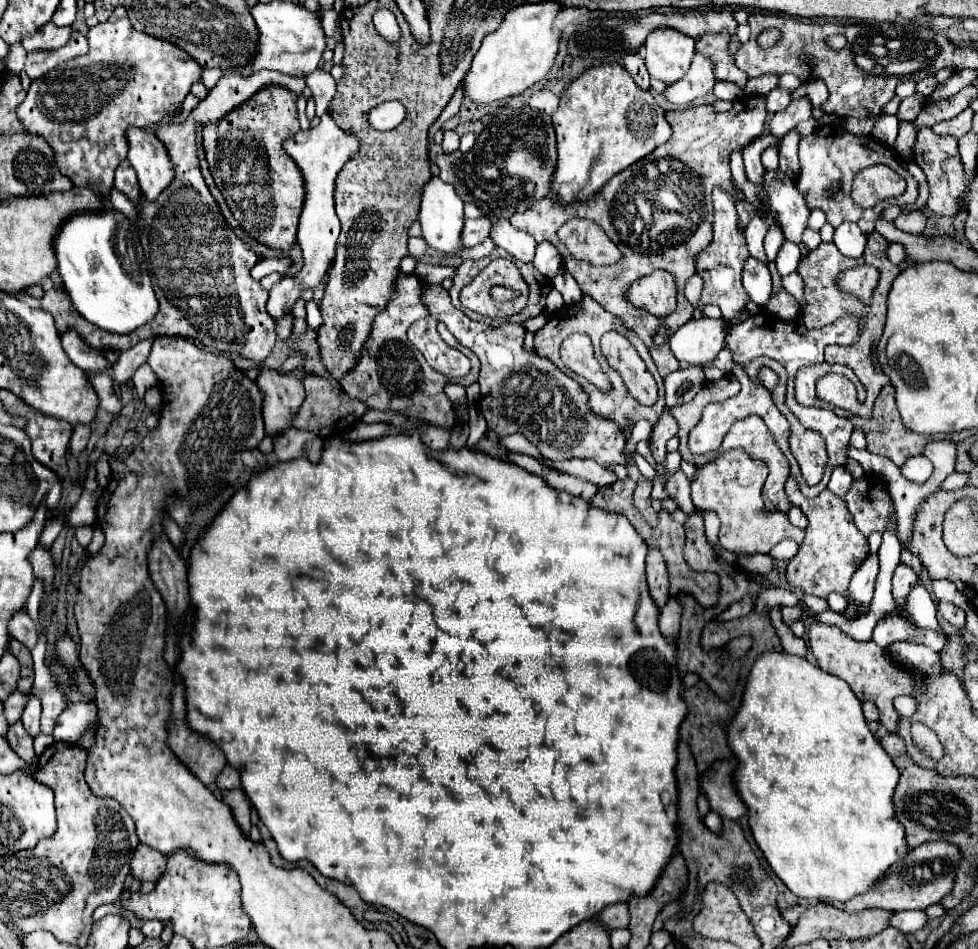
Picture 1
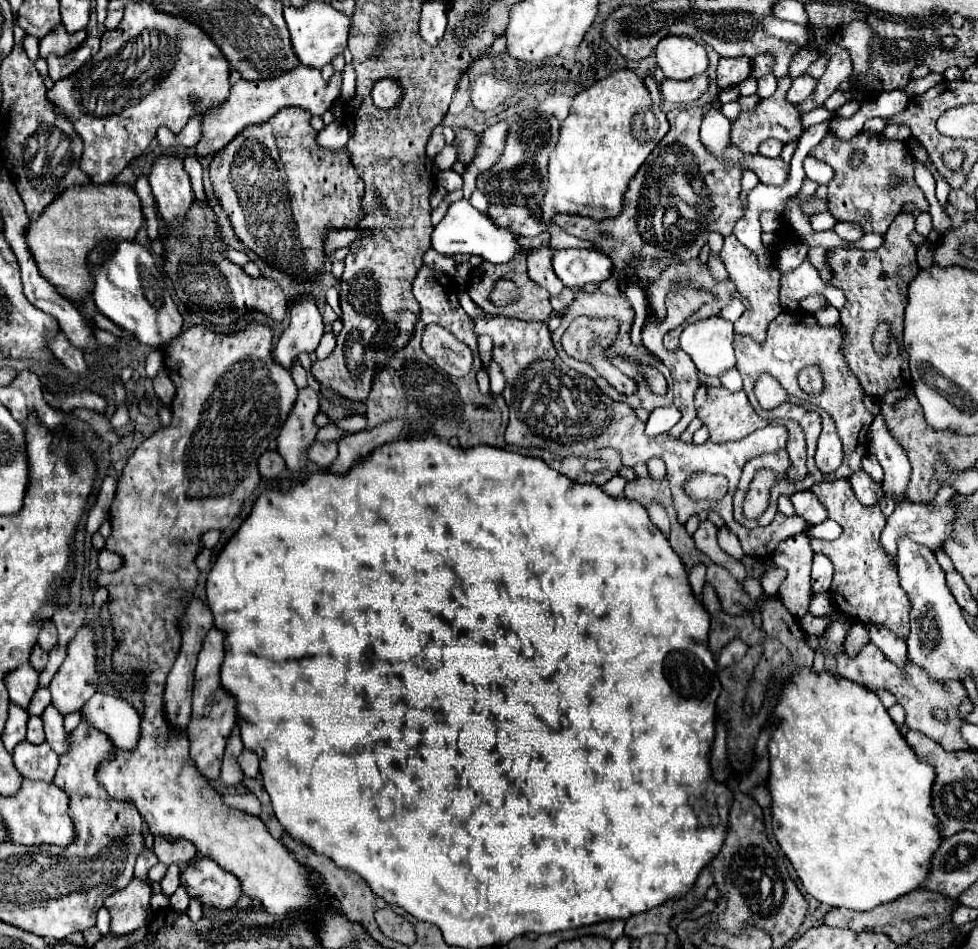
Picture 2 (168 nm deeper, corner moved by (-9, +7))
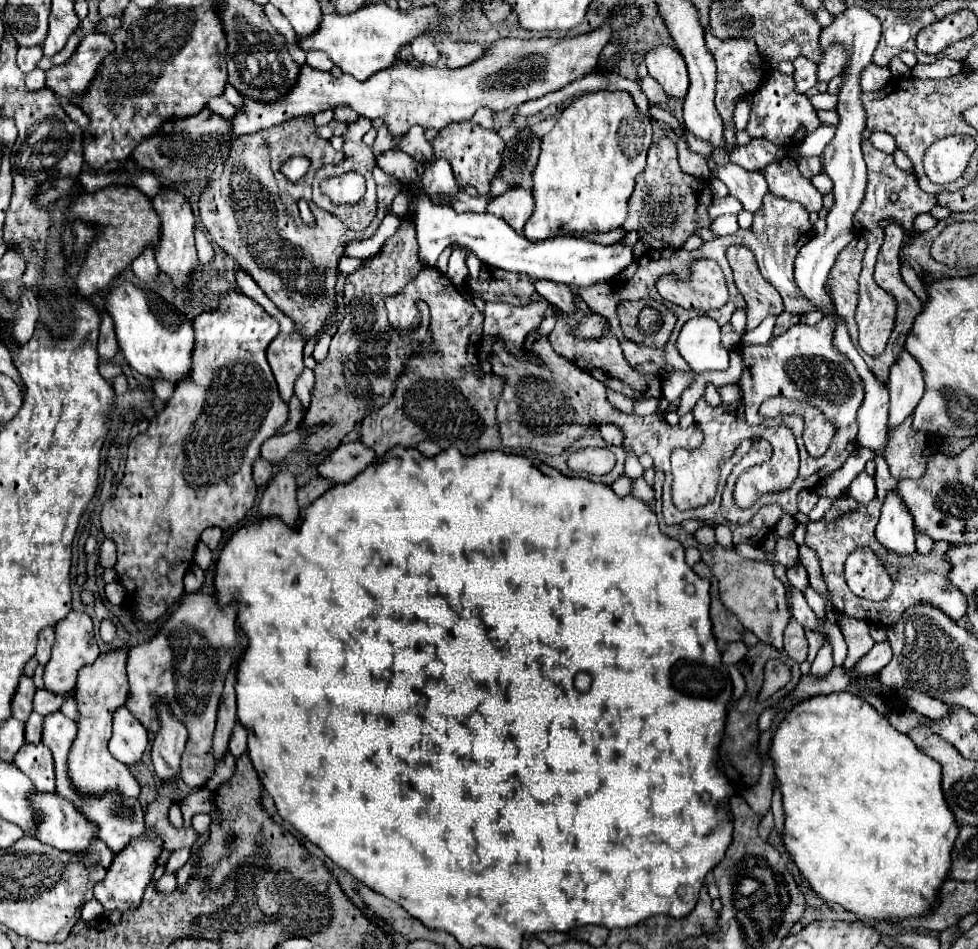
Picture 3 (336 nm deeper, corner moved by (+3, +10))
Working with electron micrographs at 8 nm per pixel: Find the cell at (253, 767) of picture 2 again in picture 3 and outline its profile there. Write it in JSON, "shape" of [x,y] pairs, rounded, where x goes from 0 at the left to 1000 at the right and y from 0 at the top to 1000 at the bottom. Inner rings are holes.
{"shape":[[[241,761],[239,769],[237,769],[233,788],[235,788],[235,792],[237,792],[241,799],[243,799],[247,792],[252,792],[252,767],[249,767],[245,761]]]}

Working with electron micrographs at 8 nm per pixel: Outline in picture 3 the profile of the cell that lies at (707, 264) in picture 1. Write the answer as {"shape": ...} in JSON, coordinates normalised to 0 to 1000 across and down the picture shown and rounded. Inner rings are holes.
{"shape":[[[748,257],[742,263],[742,270],[751,287],[751,297],[765,320],[763,348],[771,348],[783,333],[800,331],[802,329],[800,312],[791,306],[791,301],[787,301],[787,297],[779,293],[769,263],[763,259]]]}

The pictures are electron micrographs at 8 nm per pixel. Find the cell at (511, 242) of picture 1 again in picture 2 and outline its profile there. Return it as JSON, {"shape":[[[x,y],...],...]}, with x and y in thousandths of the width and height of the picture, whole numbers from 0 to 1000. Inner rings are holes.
{"shape":[[[550,258],[540,269],[540,292],[560,305],[562,311],[569,311],[577,305],[575,296],[571,296],[569,288],[564,286],[564,267],[560,258]]]}

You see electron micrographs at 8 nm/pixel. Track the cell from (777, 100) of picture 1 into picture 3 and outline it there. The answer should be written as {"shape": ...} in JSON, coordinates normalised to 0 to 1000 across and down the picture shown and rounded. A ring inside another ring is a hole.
{"shape":[[[818,59],[818,61],[814,61],[812,63],[812,84],[814,84],[814,95],[816,97],[826,97],[834,86],[836,86],[836,70],[830,65],[830,63],[826,63],[826,61],[822,61],[822,59]]]}

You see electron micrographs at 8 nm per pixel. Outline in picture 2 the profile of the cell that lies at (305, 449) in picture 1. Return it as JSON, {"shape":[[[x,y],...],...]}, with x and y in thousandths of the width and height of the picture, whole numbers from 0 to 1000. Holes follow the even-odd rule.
{"shape":[[[321,465],[319,471],[315,473],[315,484],[321,486],[325,492],[333,494],[342,488],[346,482],[346,467],[344,465]]]}

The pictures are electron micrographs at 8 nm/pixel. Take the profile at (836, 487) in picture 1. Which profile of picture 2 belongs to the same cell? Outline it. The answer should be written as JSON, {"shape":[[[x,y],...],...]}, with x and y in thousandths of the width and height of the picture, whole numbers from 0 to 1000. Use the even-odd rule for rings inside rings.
{"shape":[[[877,494],[875,498],[871,498],[869,503],[867,503],[867,509],[869,509],[869,513],[871,513],[871,517],[875,519],[875,524],[877,524],[877,528],[881,530],[881,532],[896,532],[900,526],[902,526],[902,513],[900,513],[900,509],[896,509],[885,496],[881,496],[881,494]]]}

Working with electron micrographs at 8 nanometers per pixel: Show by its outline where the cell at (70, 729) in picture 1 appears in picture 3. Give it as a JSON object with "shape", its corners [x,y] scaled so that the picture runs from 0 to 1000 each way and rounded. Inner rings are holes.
{"shape":[[[129,744],[121,746],[117,750],[117,773],[110,782],[112,795],[119,801],[135,807],[145,801],[149,786],[151,786],[149,767],[133,752],[133,748],[129,748]]]}

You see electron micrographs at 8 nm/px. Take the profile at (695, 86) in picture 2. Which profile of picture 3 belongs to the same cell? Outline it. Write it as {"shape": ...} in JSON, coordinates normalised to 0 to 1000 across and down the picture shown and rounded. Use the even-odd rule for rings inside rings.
{"shape":[[[661,80],[661,82],[652,84],[652,91],[654,91],[654,95],[661,99],[665,112],[671,112],[671,110],[681,107],[681,99],[677,99],[677,95],[675,95],[673,86],[669,86],[669,82]]]}

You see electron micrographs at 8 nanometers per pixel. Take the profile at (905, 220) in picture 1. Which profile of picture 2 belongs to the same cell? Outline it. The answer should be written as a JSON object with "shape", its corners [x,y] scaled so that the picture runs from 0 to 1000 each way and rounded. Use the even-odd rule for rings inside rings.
{"shape":[[[920,224],[908,239],[906,256],[900,262],[883,264],[875,260],[853,260],[845,264],[845,277],[849,281],[849,300],[857,302],[865,311],[865,321],[859,328],[859,342],[865,355],[859,364],[865,385],[877,397],[888,416],[902,416],[906,412],[924,408],[930,404],[930,391],[926,376],[920,370],[922,359],[922,334],[926,321],[926,305],[933,292],[941,286],[937,279],[937,258],[930,254],[937,229],[933,224]],[[900,340],[910,345],[908,372],[900,376],[892,366],[892,351]]]}

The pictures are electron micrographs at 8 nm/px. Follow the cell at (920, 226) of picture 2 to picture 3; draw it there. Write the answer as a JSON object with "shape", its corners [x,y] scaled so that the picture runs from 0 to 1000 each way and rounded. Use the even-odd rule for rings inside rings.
{"shape":[[[941,226],[935,230],[935,242],[937,244],[947,244],[951,240],[957,238],[957,232],[951,228],[951,226]]]}

